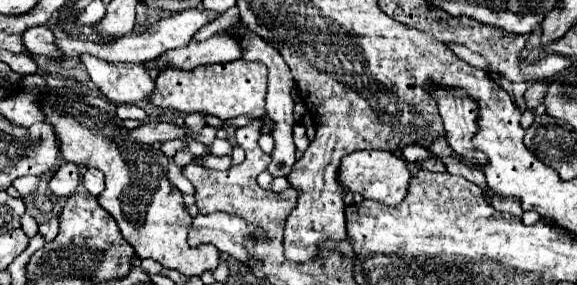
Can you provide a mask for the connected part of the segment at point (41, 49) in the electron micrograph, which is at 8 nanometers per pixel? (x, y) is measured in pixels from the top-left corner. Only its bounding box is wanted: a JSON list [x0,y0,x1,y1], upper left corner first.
[22,26,60,58]

